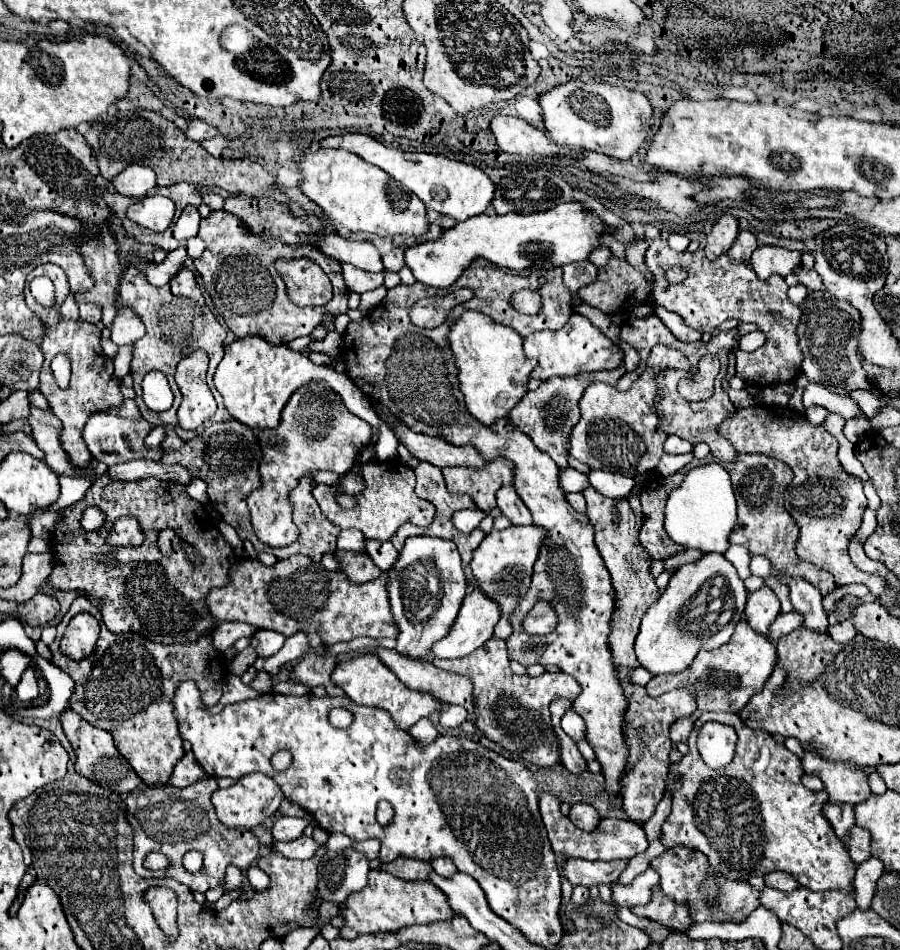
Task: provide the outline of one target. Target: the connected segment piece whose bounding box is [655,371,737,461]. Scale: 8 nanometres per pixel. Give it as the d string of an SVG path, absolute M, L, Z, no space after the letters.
M663 371L663 373L659 373L659 395L655 397L655 407L657 407L657 415L659 415L659 421L661 421L663 431L667 431L669 435L677 435L681 439L687 439L693 445L707 443L711 447L711 453L717 459L721 459L721 461L735 459L735 455L737 455L735 453L735 447L717 433L719 423L723 419L727 419L727 415L733 415L735 413L735 405L729 401L725 389L721 387L721 377L715 379L715 393L711 395L711 399L699 401L699 403L685 401L677 393L677 383L683 377L687 377L685 371Z

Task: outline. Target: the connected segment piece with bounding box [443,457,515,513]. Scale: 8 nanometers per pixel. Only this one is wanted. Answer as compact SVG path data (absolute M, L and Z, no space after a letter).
M503 457L489 461L483 469L445 467L443 477L451 493L467 493L477 509L489 513L495 509L495 491L503 485L513 485L515 465Z

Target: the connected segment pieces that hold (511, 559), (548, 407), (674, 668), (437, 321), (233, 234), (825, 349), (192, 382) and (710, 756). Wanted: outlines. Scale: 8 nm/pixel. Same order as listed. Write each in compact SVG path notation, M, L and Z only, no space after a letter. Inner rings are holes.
M511 525L503 531L491 531L481 541L481 545L473 551L473 559L471 559L473 577L479 581L479 589L489 599L493 599L501 609L501 619L495 625L497 639L507 639L513 633L509 619L511 619L511 613L517 609L519 597L523 597L529 589L531 575L533 575L533 563L539 557L539 547L543 539L545 539L545 531L535 525L527 525L527 527Z
M621 365L621 367L613 369L613 371L599 371L573 375L573 377L547 379L547 381L541 383L541 387L537 391L529 391L521 399L521 403L515 409L511 409L509 421L513 421L513 425L519 427L537 445L537 449L549 453L559 469L567 469L569 467L567 443L569 443L569 435L571 435L575 423L579 421L579 417L577 417L579 405L577 403L579 403L583 391L595 381L615 385L623 373L625 373L625 367Z
M707 553L701 561L679 567L659 601L643 615L635 641L639 663L655 675L683 671L701 649L711 651L729 643L735 625L743 619L745 601L747 589L743 579L725 555Z
M457 289L445 297L425 297L425 299L419 299L413 307L411 307L411 323L415 323L417 327L423 327L423 329L433 329L433 327L439 327L447 313L459 305L459 303L465 303L469 301L473 295L473 291L469 289Z
M211 211L207 219L201 219L199 237L205 241L207 249L205 253L195 259L195 269L199 271L207 293L213 299L213 305L217 313L223 317L227 327L237 337L247 335L259 335L267 339L271 345L287 343L291 339L309 335L319 325L319 315L341 315L347 311L347 287L341 275L341 263L323 255L313 245L303 247L291 247L283 243L275 243L273 247L267 247L257 235L253 235L235 215L229 215L227 211ZM279 257L309 257L325 273L329 273L329 279L333 283L333 299L323 307L297 307L289 303L283 279L275 271L273 263Z
M809 291L801 305L803 317L799 323L799 345L803 349L803 373L809 381L817 381L829 387L833 393L847 395L851 389L871 389L867 373L857 357L857 335L859 335L859 311L849 303L835 299L827 291Z
M191 351L183 357L177 365L177 385L183 394L181 407L177 411L179 425L184 429L201 427L207 417L217 411L217 403L213 393L205 381L207 373L207 353L205 351Z
M707 722L699 729L697 749L711 769L721 769L735 755L737 734L733 727L717 722Z

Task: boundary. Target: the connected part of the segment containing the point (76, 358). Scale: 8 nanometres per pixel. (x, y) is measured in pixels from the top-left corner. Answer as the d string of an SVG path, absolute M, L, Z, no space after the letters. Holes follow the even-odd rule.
M45 263L45 265L39 265L35 267L29 277L27 277L27 289L25 289L25 303L27 307L39 315L39 319L43 319L43 325L45 325L45 333L43 333L43 343L41 343L41 351L45 355L45 363L43 363L43 369L41 369L41 385L39 385L39 391L45 395L45 399L49 401L49 407L51 411L57 415L57 419L63 423L63 429L61 429L61 447L67 451L67 455L71 457L71 463L73 467L87 467L91 461L93 461L93 455L87 451L87 445L83 443L83 427L89 419L91 413L95 411L102 411L109 408L117 408L123 402L123 395L121 395L121 379L117 379L113 375L113 359L109 359L107 355L103 355L103 349L99 345L101 341L101 331L91 325L91 323L85 323L85 321L65 321L59 313L59 309L45 309L41 305L37 305L37 301L33 299L33 295L29 293L29 283L31 279L39 277L39 275L47 275L53 283L55 283L55 301L57 305L61 305L67 295L69 295L69 281L67 281L67 275L65 271L59 267L59 265L53 265L53 263ZM57 353L69 353L71 357L71 369L73 369L73 375L71 375L71 387L69 389L59 389L55 385L55 379L51 375L51 359L57 355Z

